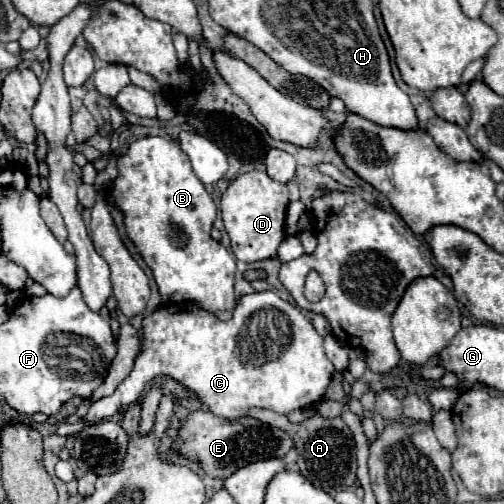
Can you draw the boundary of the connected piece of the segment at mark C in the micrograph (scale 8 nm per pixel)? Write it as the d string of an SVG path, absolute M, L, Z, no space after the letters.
M262 291L262 293L252 293L244 295L230 321L220 321L212 313L204 309L194 309L194 311L180 311L170 315L170 307L160 307L152 315L144 319L144 345L140 355L136 357L132 373L124 379L124 383L108 397L98 399L90 405L88 413L76 421L76 423L62 423L56 429L56 435L62 437L76 437L80 431L86 427L100 423L118 411L126 409L128 405L136 403L144 387L154 381L158 375L168 375L180 383L184 383L190 391L196 393L196 397L216 415L224 419L238 419L248 413L252 407L264 407L272 409L276 413L290 413L296 409L302 409L306 405L312 405L322 399L332 375L334 375L334 365L324 353L324 339L318 335L314 329L312 321L292 303L280 299L274 291Z

